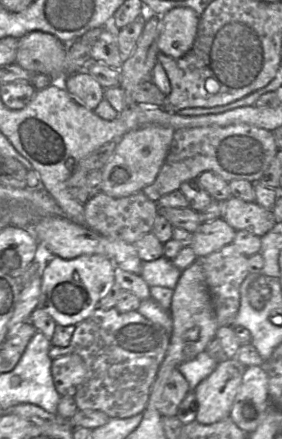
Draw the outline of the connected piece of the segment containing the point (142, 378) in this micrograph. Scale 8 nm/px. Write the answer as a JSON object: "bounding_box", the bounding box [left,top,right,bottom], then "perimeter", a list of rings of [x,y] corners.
{"bounding_box":[51,307,170,418],"perimeter":[[[115,307],[109,310],[96,308],[94,312],[75,326],[70,344],[67,347],[51,345],[51,360],[67,355],[77,354],[86,364],[86,376],[74,396],[79,410],[99,410],[111,418],[129,418],[143,413],[151,387],[157,376],[160,365],[167,355],[170,344],[170,333],[163,327],[142,316],[138,311],[120,313]]]}

